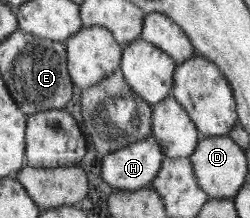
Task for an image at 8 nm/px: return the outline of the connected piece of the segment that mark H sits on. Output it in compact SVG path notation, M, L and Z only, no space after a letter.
M152 136L101 157L101 177L115 191L152 186L166 158L161 144Z

